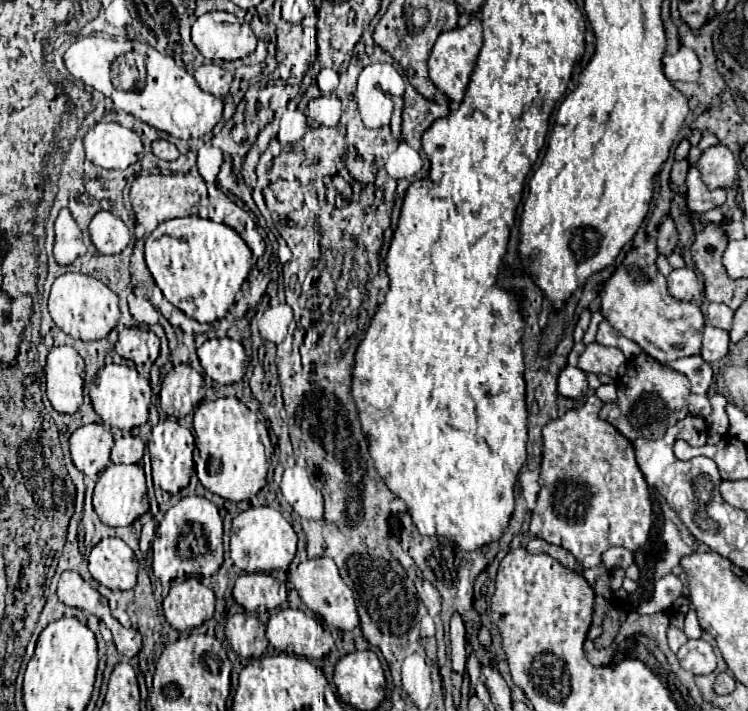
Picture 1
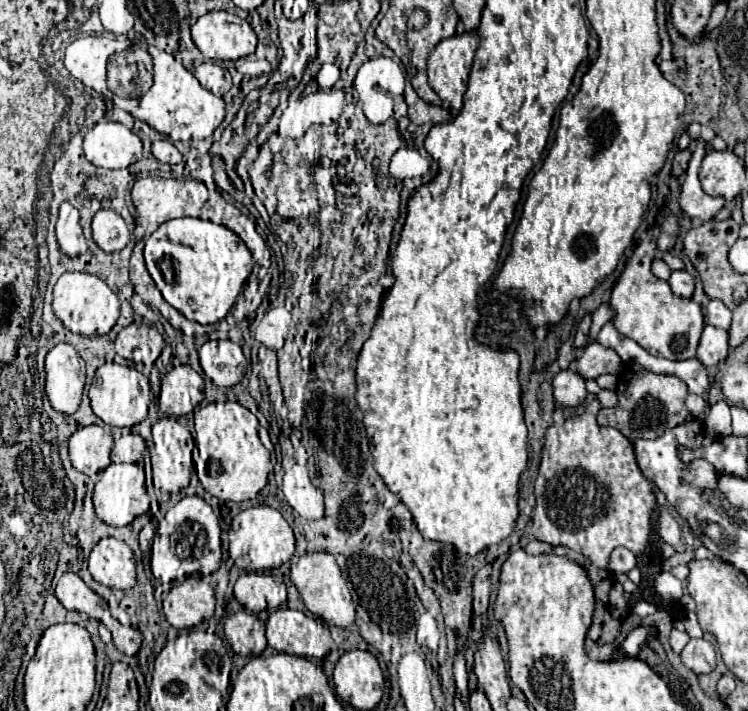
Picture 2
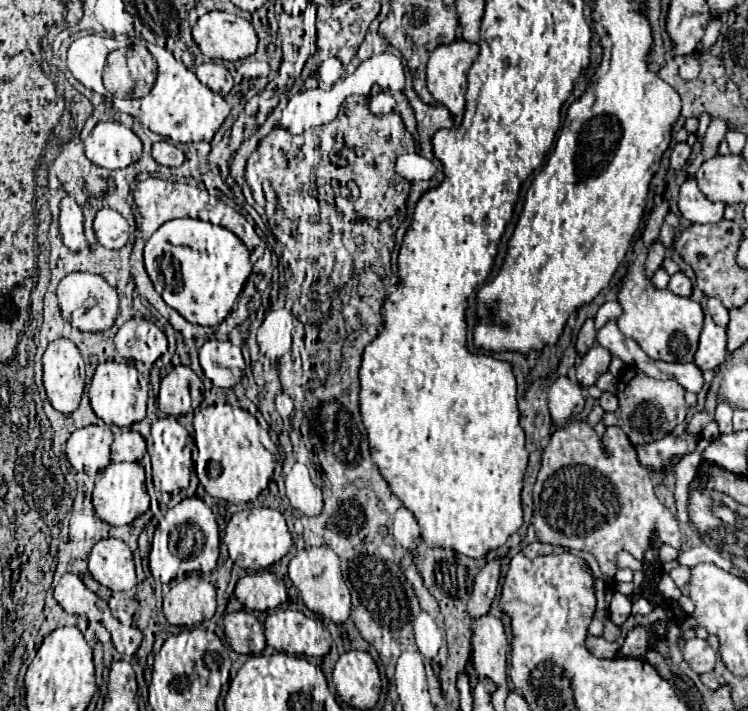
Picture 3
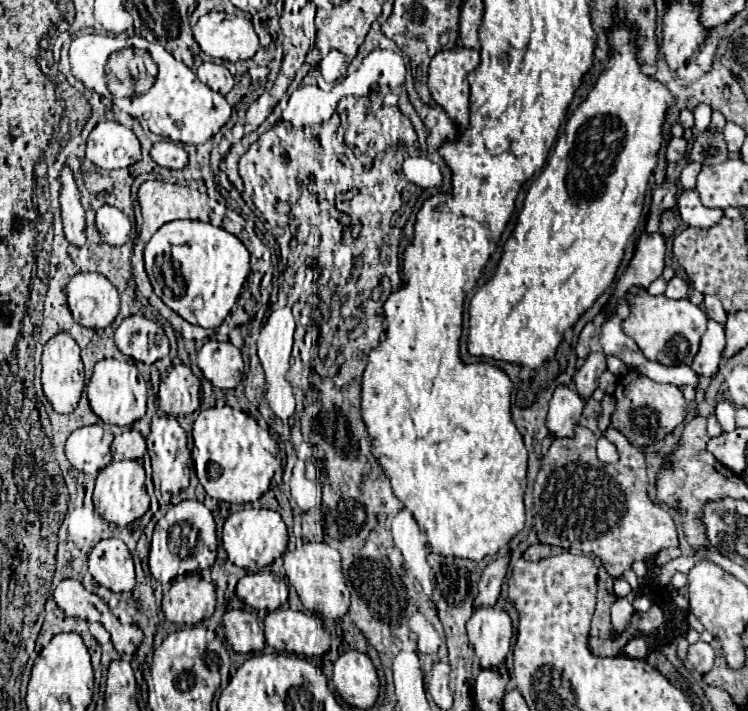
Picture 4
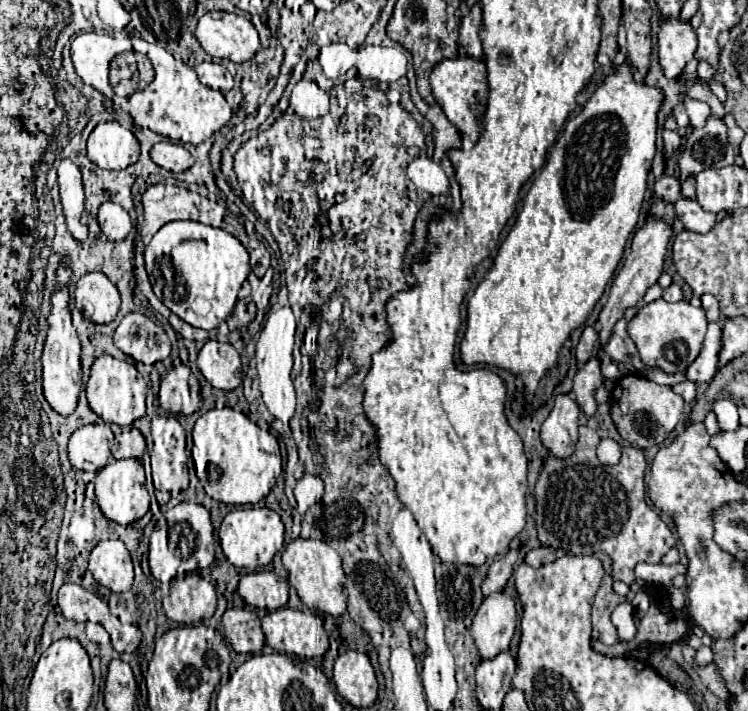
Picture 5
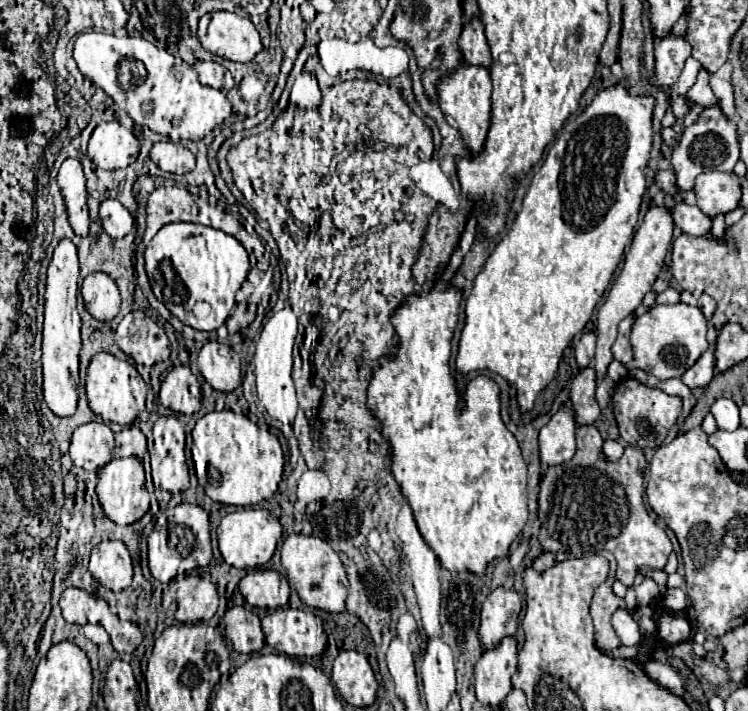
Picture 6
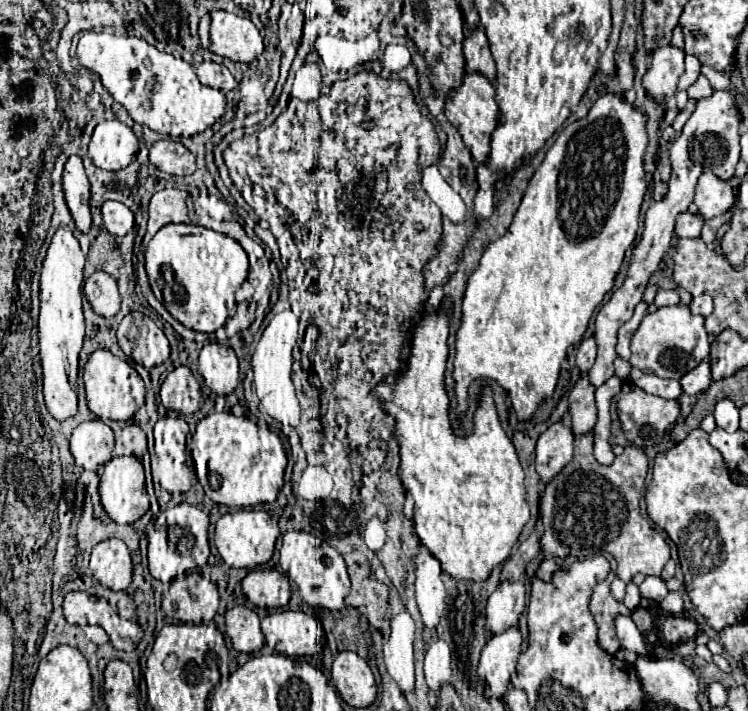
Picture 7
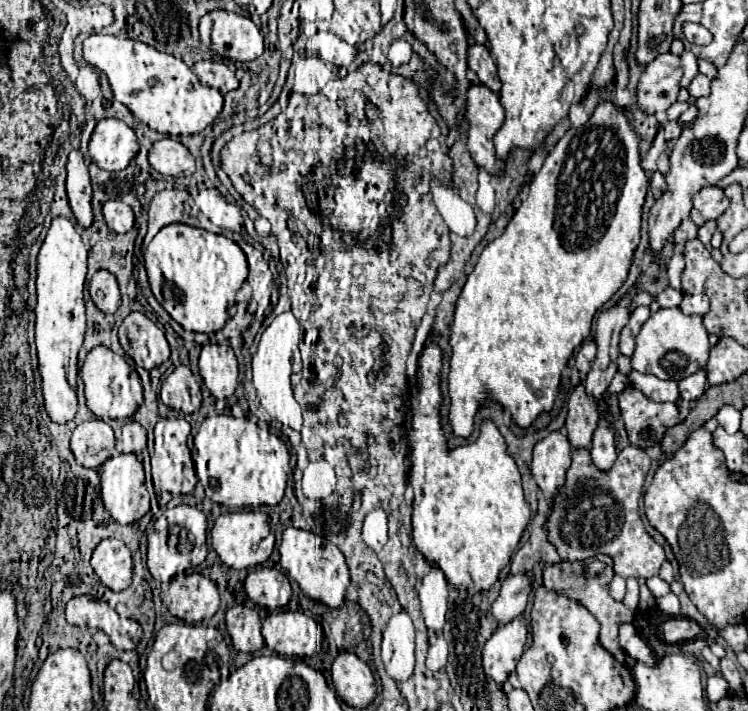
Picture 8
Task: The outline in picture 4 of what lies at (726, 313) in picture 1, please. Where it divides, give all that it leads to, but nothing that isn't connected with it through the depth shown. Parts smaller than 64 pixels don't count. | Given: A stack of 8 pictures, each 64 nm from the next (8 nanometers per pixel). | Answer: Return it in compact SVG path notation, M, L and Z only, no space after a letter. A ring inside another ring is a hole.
M706 294L706 296L704 296L704 306L706 306L706 314L708 314L710 320L714 320L714 322L718 322L718 324L724 324L726 312L724 312L718 296L708 296L708 294Z

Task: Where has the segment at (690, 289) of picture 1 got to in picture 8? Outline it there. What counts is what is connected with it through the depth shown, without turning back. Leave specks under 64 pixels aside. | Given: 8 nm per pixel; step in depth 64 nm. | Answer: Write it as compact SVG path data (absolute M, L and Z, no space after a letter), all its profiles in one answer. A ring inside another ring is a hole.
M668 286L666 290L662 290L662 292L658 294L658 304L660 304L660 308L674 308L674 306L680 304L680 300L682 300L682 292L674 290L672 286Z

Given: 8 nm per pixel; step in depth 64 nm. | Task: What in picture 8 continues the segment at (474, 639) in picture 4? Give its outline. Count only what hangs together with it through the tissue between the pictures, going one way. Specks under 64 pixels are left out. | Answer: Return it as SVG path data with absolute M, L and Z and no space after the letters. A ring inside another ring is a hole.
M510 574L500 588L496 602L492 604L492 614L496 616L498 624L506 624L520 616L528 604L528 596L532 592L532 576L524 574Z

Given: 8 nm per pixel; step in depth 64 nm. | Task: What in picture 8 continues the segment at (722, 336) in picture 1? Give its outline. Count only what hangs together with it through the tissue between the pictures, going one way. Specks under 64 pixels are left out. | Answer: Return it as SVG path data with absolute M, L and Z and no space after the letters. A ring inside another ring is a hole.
M696 372L696 374L680 380L678 388L680 388L680 398L682 400L686 400L686 402L698 400L706 392L706 388L708 388L706 372Z

